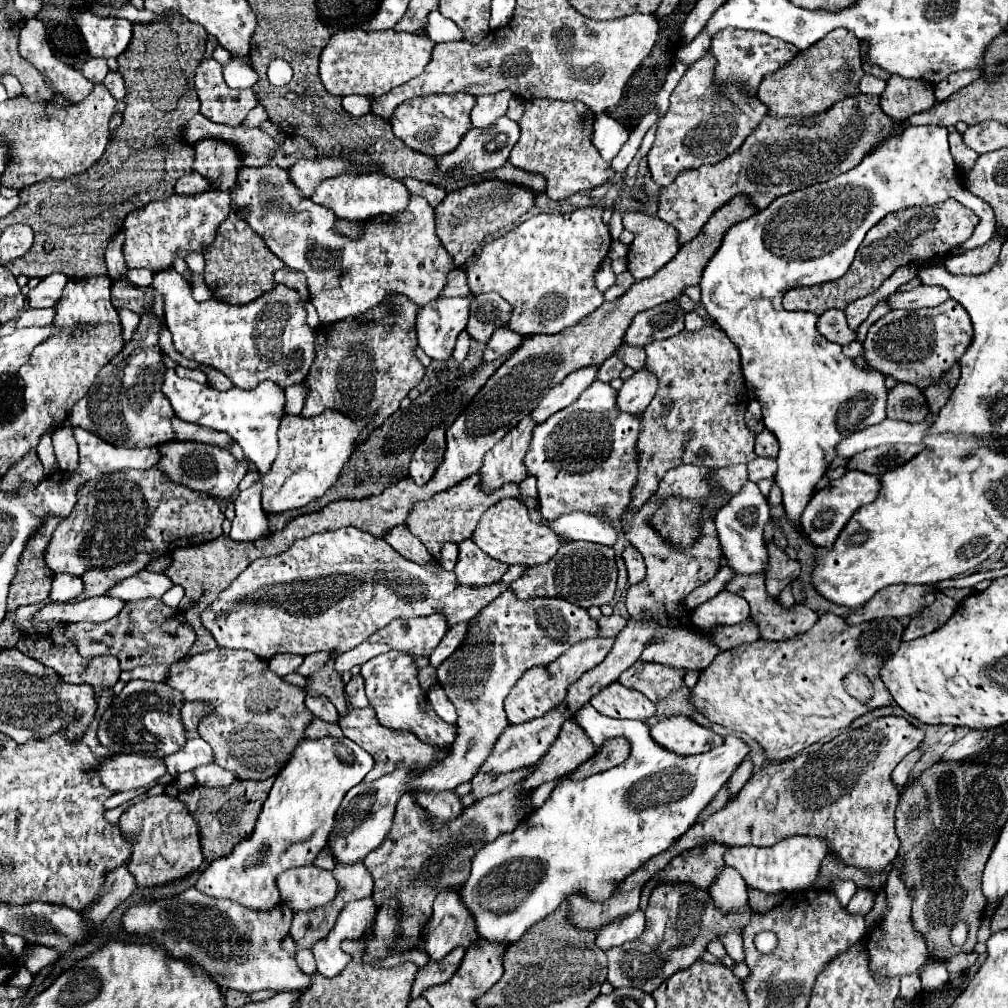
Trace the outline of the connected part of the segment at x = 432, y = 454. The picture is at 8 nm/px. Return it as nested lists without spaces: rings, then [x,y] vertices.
[[[440,427],[432,429],[422,441],[422,445],[416,447],[410,463],[410,471],[412,471],[410,475],[418,485],[428,483],[428,479],[434,475],[438,463],[442,461],[444,449],[446,449],[446,439],[444,439],[444,429]]]

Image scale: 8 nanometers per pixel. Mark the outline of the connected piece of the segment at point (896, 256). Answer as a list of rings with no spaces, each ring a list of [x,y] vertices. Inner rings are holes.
[[[948,199],[934,207],[912,207],[910,211],[898,211],[898,215],[888,215],[866,233],[866,239],[856,251],[856,257],[848,269],[848,273],[832,283],[820,283],[812,287],[796,287],[784,295],[786,311],[810,311],[814,315],[822,315],[828,307],[846,309],[858,297],[866,297],[876,291],[900,265],[914,261],[936,261],[946,257],[954,247],[960,247],[978,225],[976,215],[966,209],[962,203],[954,203]]]

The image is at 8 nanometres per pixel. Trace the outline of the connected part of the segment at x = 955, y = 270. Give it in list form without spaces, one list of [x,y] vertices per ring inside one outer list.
[[[992,237],[986,245],[976,247],[972,251],[964,251],[962,255],[954,255],[948,263],[946,269],[952,275],[982,275],[994,267],[998,261],[1000,253],[1000,237]]]

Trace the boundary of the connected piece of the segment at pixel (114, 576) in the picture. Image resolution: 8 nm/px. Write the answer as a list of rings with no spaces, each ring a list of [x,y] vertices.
[[[136,553],[136,557],[132,561],[128,561],[128,563],[120,563],[120,565],[114,565],[114,567],[102,567],[102,569],[100,567],[90,567],[82,575],[84,591],[74,601],[108,593],[118,581],[122,581],[122,579],[126,579],[126,577],[142,571],[154,557],[156,557],[154,553]]]

